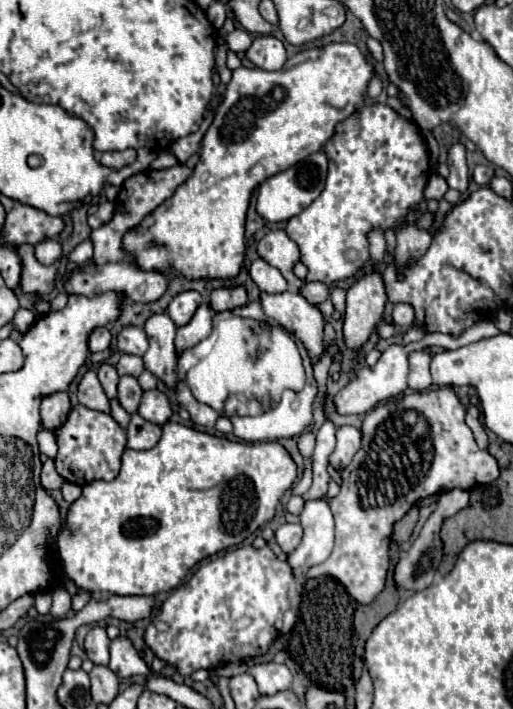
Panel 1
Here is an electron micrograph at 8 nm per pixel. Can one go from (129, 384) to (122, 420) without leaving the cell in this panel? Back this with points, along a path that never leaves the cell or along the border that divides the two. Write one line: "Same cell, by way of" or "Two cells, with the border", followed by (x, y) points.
Two cells, with the border (117, 399), (119, 401), (119, 404), (121, 404), (121, 406), (127, 412), (130, 412), (132, 415)

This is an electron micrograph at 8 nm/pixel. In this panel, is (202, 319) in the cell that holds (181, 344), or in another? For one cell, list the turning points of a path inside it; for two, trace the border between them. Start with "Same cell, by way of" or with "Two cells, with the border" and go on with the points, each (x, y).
Same cell, by way of (183, 344)

